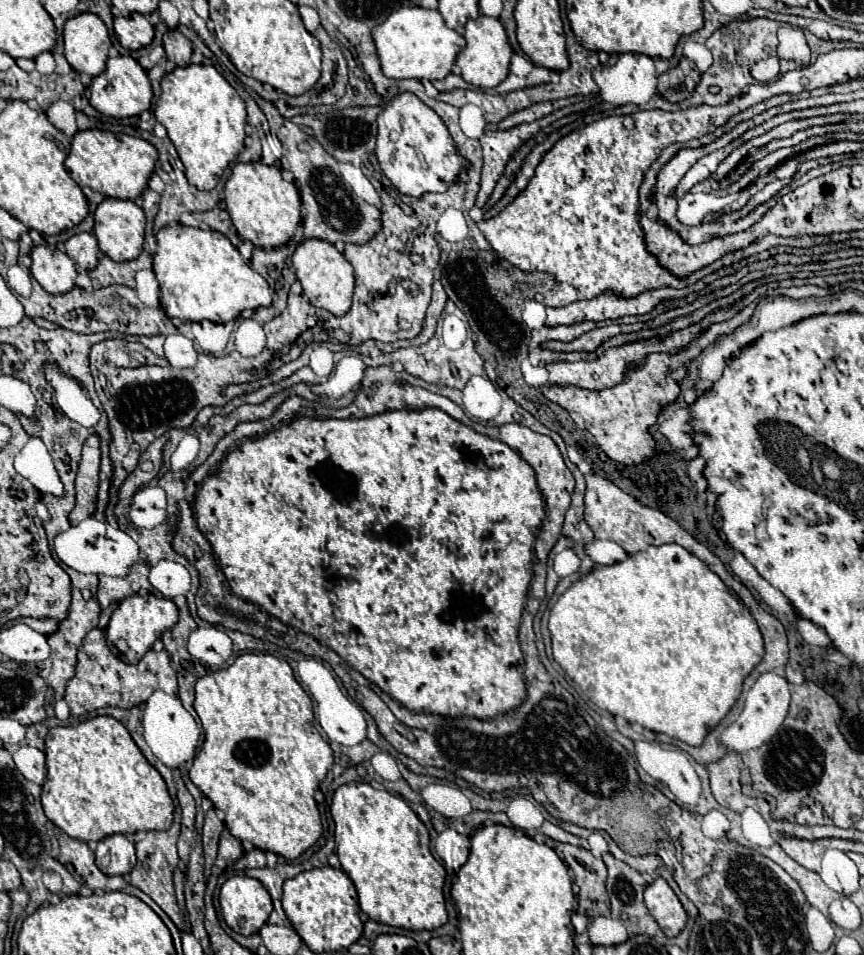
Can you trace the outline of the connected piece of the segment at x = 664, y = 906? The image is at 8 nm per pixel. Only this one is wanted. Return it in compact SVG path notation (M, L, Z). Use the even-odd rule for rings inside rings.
M658 877L646 885L644 903L650 915L656 919L656 923L668 937L676 937L684 929L686 911L678 901L676 893L672 891L672 887L666 883L666 879Z

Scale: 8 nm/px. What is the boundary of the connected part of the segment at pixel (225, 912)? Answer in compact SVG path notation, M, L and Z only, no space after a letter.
M230 877L218 895L220 911L230 929L240 935L258 933L272 913L272 899L266 887L252 877Z

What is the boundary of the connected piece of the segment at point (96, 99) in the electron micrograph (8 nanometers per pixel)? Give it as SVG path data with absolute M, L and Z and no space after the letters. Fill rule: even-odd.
M130 55L110 57L108 63L106 63L106 71L102 75L98 75L90 85L90 105L94 109L98 109L100 113L104 113L108 117L114 117L114 119L136 117L142 111L150 109L152 87L150 87L146 71Z

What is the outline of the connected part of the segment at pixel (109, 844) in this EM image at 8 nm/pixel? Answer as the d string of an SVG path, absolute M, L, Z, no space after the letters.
M110 835L102 839L96 847L96 863L100 865L102 857L110 855L110 865L102 869L106 875L124 875L130 873L132 867L136 865L136 855L134 855L134 845L126 839L126 835Z

